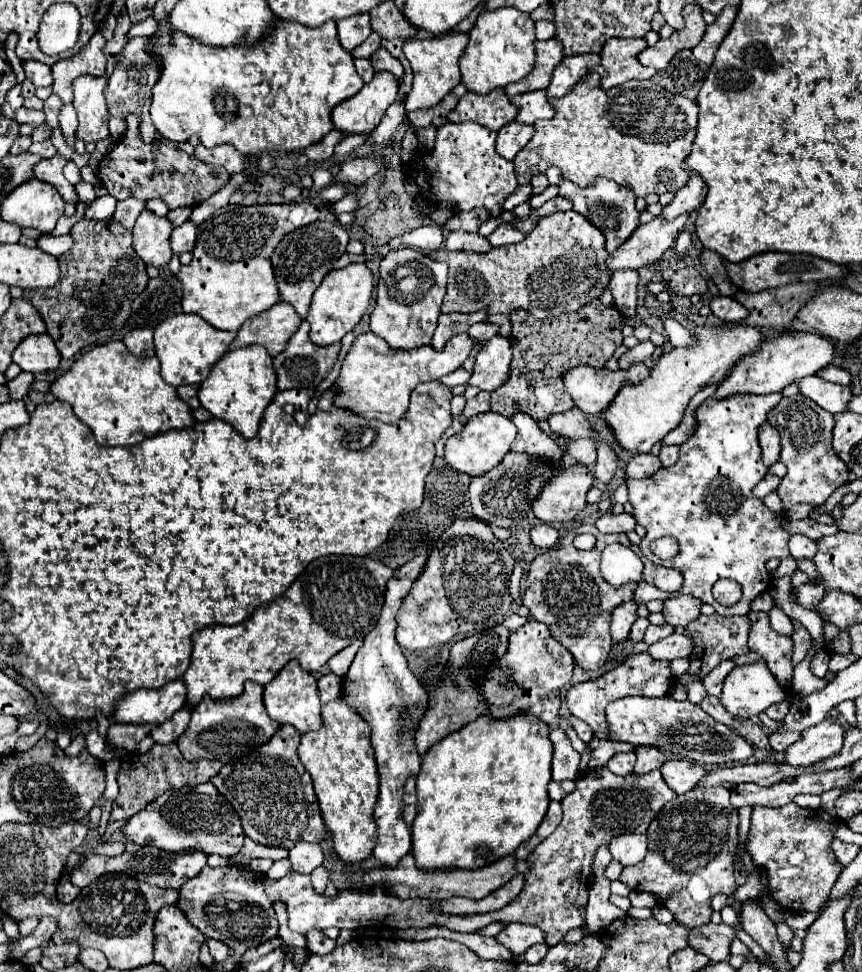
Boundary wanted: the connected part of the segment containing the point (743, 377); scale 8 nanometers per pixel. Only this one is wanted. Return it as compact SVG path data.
M779 334L777 338L769 338L761 344L761 350L747 358L733 370L733 374L715 390L713 398L729 398L735 394L773 394L781 392L785 386L793 384L797 378L805 378L827 366L833 358L833 344L827 338L817 334Z

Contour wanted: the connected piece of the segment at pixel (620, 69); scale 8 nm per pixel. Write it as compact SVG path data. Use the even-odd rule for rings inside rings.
M611 38L611 42L601 50L601 64L597 66L597 72L601 74L601 88L609 90L627 80L649 80L651 76L655 76L655 68L645 68L637 60L637 54L645 48L647 42L643 38Z

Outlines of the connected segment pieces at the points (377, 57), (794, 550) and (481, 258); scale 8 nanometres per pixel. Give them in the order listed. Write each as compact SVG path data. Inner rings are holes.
M379 48L379 50L371 56L371 64L373 64L375 70L387 70L387 72L391 72L395 78L401 78L401 76L403 76L403 66L401 66L399 60L393 58L393 56L389 54L389 50L385 50L385 48Z
M793 534L791 540L789 540L789 550L791 550L791 556L797 558L797 560L799 558L811 560L817 552L817 544L811 538L803 536L803 534Z
M557 212L539 220L535 230L521 240L519 244L491 248L487 254L481 252L451 252L451 250L433 250L427 254L431 260L441 260L449 266L449 284L443 298L441 312L479 312L487 310L489 314L511 314L515 308L529 310L531 314L561 314L573 312L599 298L603 288L609 284L611 272L605 270L605 236L595 230L585 218L577 212Z

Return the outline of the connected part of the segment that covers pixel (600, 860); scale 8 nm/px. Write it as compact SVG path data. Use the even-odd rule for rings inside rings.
M599 846L595 854L591 884L589 884L589 906L587 906L587 924L589 934L601 934L609 922L625 916L617 906L609 902L609 880L603 876L605 866L611 862L611 854L607 846Z

